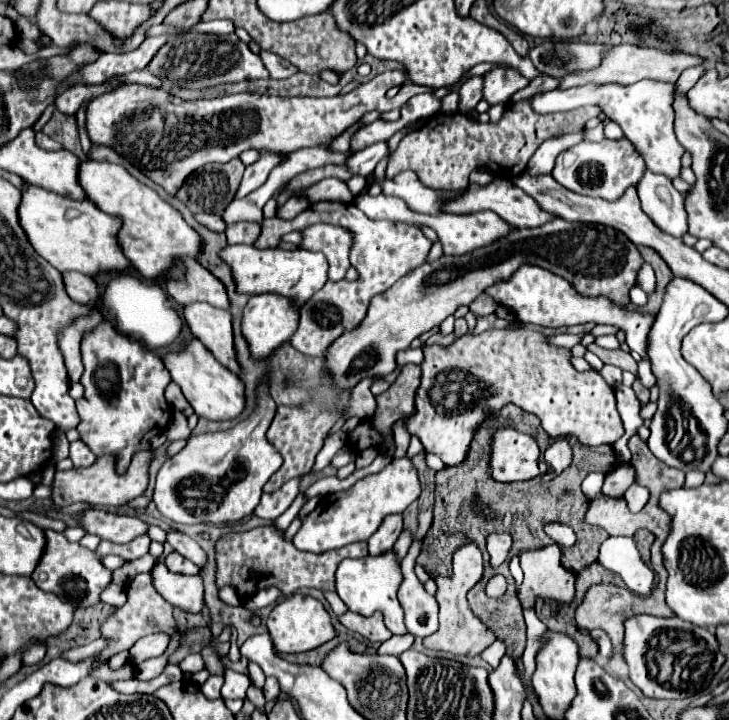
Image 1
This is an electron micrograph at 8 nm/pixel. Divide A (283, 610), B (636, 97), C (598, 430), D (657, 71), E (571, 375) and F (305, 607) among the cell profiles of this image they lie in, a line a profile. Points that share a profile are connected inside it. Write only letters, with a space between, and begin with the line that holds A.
A F
B
C E
D

